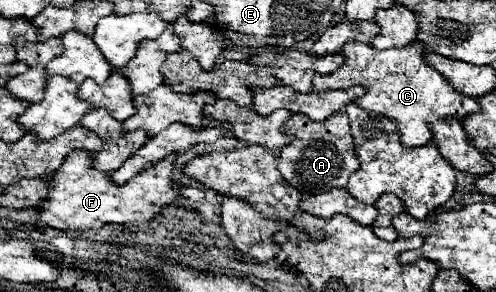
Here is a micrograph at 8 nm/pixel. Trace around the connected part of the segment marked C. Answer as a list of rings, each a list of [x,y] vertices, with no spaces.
[[[350,40],[348,44],[344,44],[342,54],[346,60],[336,72],[312,78],[314,90],[350,88],[352,84],[362,84],[366,88],[366,94],[356,102],[370,112],[396,120],[402,144],[408,148],[428,144],[432,140],[430,126],[436,120],[444,118],[460,120],[480,110],[476,98],[456,92],[456,88],[452,88],[452,84],[448,84],[448,80],[444,80],[444,76],[440,76],[440,72],[436,72],[424,60],[424,46],[418,42],[412,42],[404,48],[376,50],[372,48],[372,44],[360,44],[356,40]]]

